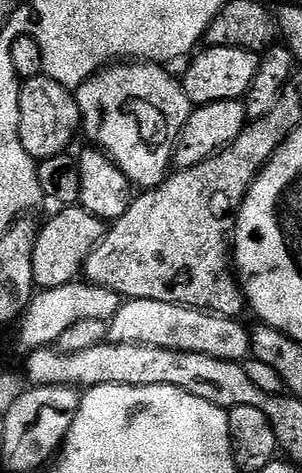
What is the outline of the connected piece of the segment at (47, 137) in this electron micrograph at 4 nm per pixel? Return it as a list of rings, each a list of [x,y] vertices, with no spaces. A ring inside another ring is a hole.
[[[47,76],[29,78],[20,88],[20,119],[18,132],[22,148],[31,158],[43,160],[65,153],[69,149],[72,137],[78,134],[80,109],[76,95],[69,87],[58,84]]]

